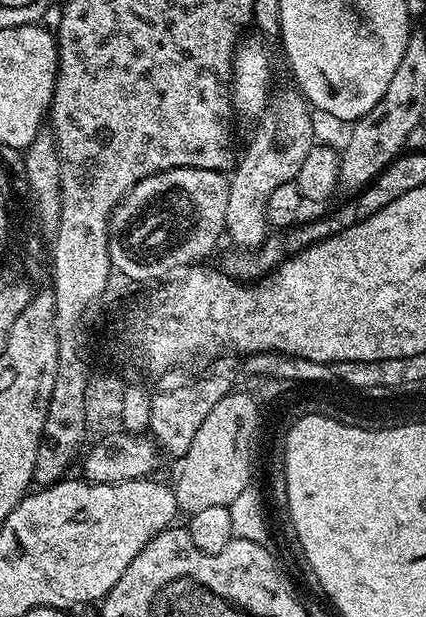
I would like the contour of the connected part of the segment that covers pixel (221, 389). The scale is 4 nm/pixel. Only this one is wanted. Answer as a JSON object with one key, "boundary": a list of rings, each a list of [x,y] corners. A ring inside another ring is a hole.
{"boundary":[[[217,360],[212,363],[210,372],[206,378],[198,382],[189,382],[186,386],[177,386],[170,394],[152,395],[151,420],[149,421],[148,433],[154,443],[162,451],[165,450],[174,460],[184,458],[187,448],[191,448],[191,440],[195,440],[195,432],[199,432],[199,424],[207,420],[207,412],[219,404],[219,400],[232,390],[235,381],[231,378],[234,367],[225,363],[225,360]],[[165,449],[165,450],[164,450]]]}

